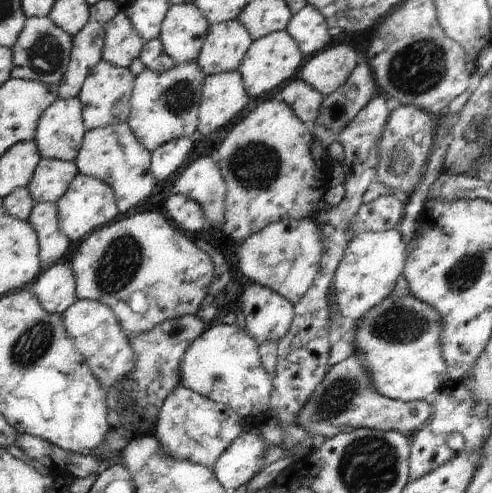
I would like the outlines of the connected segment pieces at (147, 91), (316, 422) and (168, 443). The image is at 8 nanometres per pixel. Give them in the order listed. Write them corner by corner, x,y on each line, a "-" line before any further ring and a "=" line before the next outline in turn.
197,60
184,62
166,72
142,70
135,77
131,97
131,116
127,124
136,140
152,153
157,147
176,138
193,139
198,127
198,114
206,76
=
351,355
346,360
331,367
330,373
320,382
312,398
300,410
299,422
308,436
316,436
321,441
362,429
377,429
382,431
397,431
402,435
416,433
430,419
432,408
427,399
404,402
382,396
372,388
372,376
366,372
357,355
=
179,385
163,403
153,435
168,456
212,470
220,454
228,450
228,446
243,434
240,420
241,417
228,406
213,402

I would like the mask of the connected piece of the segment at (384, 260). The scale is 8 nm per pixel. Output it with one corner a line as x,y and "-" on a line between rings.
399,226
388,231
358,234
351,240
334,276
336,302
342,317
360,322
360,318
364,318
368,310
372,310
392,294
398,277
404,274
404,266
408,262
407,245

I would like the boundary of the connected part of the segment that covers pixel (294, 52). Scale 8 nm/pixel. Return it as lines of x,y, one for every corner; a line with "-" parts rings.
278,31
269,36
253,40
252,45
248,48
242,64
238,71
242,76
242,83
248,95
260,99
260,96
268,94
271,90
284,83
285,80
294,78
302,65
302,52
296,44
296,40
285,31

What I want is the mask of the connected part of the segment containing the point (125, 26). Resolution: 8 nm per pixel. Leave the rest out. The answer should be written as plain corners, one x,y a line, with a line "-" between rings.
118,12
107,23
102,59
118,67
129,68
139,58
145,41
134,30
124,12

